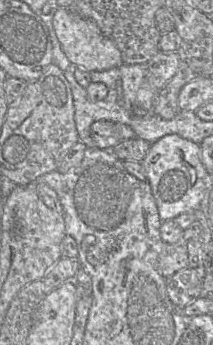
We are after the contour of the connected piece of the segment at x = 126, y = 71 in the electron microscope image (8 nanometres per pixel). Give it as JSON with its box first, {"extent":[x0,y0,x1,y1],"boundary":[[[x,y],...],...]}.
{"extent":[63,64,157,147],"boundary":[[[123,64],[119,67],[114,67],[103,71],[90,71],[91,82],[104,83],[107,86],[108,93],[104,99],[98,101],[90,101],[87,99],[86,89],[81,86],[73,75],[75,66],[71,66],[68,70],[64,70],[63,74],[70,84],[73,100],[74,100],[74,120],[80,142],[87,147],[92,147],[93,142],[90,136],[90,127],[96,121],[111,121],[114,123],[122,123],[131,127],[132,119],[128,119],[129,110],[133,108],[146,109],[155,111],[155,101],[157,92],[150,89],[146,83],[147,64]]]}

